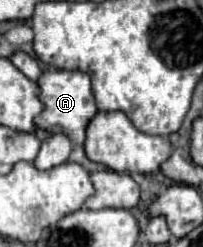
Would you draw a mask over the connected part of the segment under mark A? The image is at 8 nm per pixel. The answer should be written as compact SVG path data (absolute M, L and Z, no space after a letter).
M47 69L37 79L37 85L39 85L39 99L43 103L43 111L35 117L35 125L49 133L63 133L63 135L71 137L73 143L83 143L85 125L97 113L89 75L83 71Z

